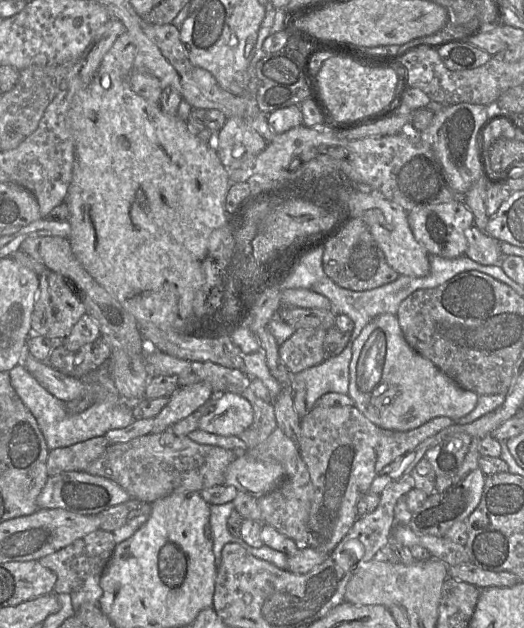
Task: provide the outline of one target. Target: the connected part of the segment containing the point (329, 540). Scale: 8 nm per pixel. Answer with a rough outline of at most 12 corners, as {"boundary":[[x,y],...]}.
{"boundary":[[314,406],[297,442],[312,484],[307,545],[329,554],[385,466],[453,424],[381,428],[355,406]]}

